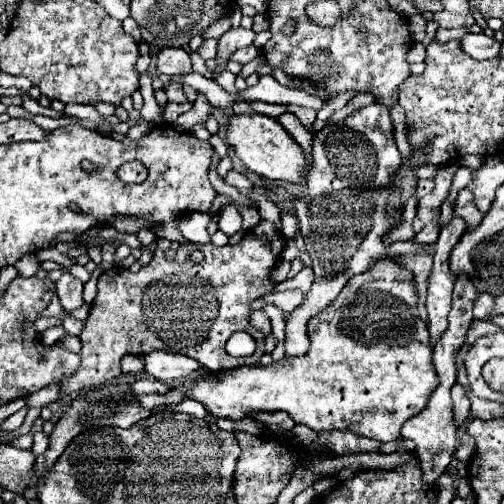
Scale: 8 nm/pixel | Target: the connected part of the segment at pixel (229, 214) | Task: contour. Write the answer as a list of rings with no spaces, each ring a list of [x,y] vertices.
[[[224,205],[218,211],[218,229],[228,237],[232,237],[236,231],[240,231],[240,227],[242,227],[242,215],[238,213],[238,209],[234,205]]]

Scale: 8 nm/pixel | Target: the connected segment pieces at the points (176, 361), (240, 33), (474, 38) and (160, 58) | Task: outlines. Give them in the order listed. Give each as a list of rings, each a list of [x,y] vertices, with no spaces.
[[[152,351],[146,355],[140,355],[144,361],[144,371],[152,375],[158,381],[180,381],[190,375],[194,375],[200,365],[196,361],[190,361],[188,357],[182,357],[180,353],[168,353],[168,351]]]
[[[232,27],[228,29],[220,41],[218,41],[218,59],[220,63],[226,63],[228,57],[242,47],[248,47],[254,41],[256,33],[252,29],[244,29],[244,27]]]
[[[466,33],[460,43],[472,59],[494,59],[500,49],[500,43],[484,33]]]
[[[166,47],[156,55],[156,69],[162,75],[186,75],[192,73],[190,55],[180,47]]]

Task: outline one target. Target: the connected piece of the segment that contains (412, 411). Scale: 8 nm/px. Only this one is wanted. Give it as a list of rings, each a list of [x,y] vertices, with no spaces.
[[[392,257],[378,259],[366,273],[352,277],[336,301],[308,321],[310,349],[306,355],[284,357],[268,367],[242,365],[230,371],[208,373],[194,381],[194,387],[186,391],[186,399],[202,403],[206,411],[218,419],[240,421],[254,411],[286,411],[294,423],[314,431],[350,429],[360,437],[370,437],[380,443],[394,441],[400,437],[402,425],[426,407],[434,385],[438,385],[432,365],[432,349],[426,345],[426,325],[418,317],[416,303],[418,297],[412,285],[412,273],[396,265]]]

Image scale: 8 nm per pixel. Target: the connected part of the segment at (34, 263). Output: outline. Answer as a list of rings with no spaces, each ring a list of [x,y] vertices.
[[[30,253],[24,255],[24,257],[18,260],[14,266],[20,276],[29,278],[36,274],[40,267],[40,262],[38,261],[36,254]]]

